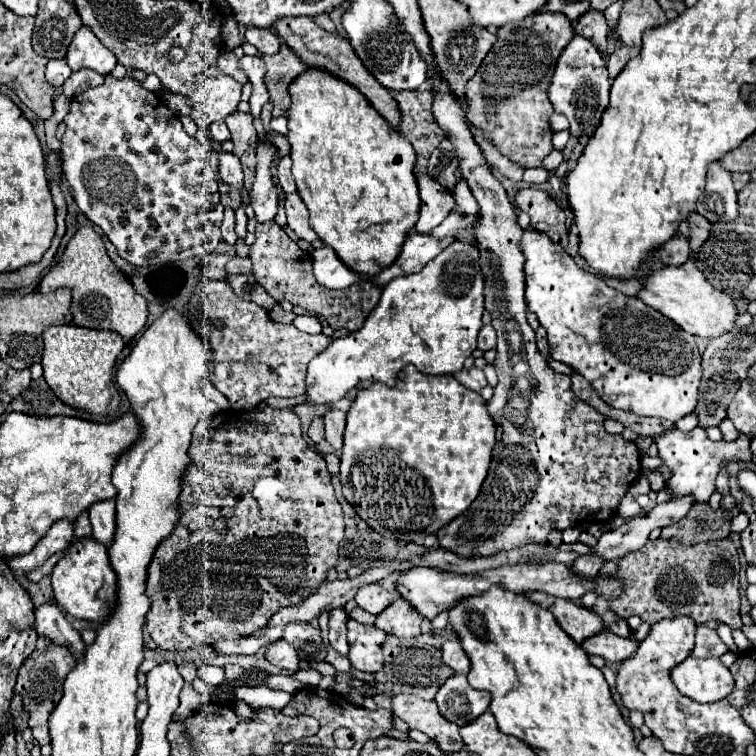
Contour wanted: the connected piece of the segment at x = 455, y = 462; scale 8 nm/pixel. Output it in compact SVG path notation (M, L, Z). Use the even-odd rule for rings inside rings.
M408 364L400 370L392 388L374 382L358 390L348 410L344 446L340 450L342 494L364 522L386 538L408 532L436 534L476 500L490 466L494 444L496 426L480 394L462 388L454 376L428 376Z

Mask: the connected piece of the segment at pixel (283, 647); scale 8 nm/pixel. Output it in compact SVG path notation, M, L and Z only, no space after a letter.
M286 640L272 642L266 648L266 660L284 670L298 670L298 656L296 656L294 648L290 644L286 644Z

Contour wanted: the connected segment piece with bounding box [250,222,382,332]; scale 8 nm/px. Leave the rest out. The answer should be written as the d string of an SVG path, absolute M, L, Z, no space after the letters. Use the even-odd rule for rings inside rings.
M264 222L256 226L256 244L250 248L250 260L254 264L256 282L276 302L288 300L294 306L302 306L314 316L326 318L332 330L338 330L338 328L346 328L350 332L360 330L368 314L376 308L382 290L368 278L360 278L356 284L342 290L330 290L314 280L310 260L304 260L302 256L304 256L304 250L300 250L300 246L294 240L290 240L284 228L280 228L276 222Z

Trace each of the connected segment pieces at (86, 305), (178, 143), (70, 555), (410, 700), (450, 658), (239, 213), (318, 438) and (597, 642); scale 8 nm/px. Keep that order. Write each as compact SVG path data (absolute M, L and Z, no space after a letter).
M86 226L80 228L68 242L62 258L56 266L40 282L40 292L52 292L58 288L72 290L72 322L82 328L96 328L96 330L114 330L126 342L130 342L146 324L148 316L148 302L140 296L130 280L112 264L106 254L104 242L94 228Z
M108 74L102 86L90 88L72 100L64 122L66 132L60 140L64 178L74 190L78 208L88 220L102 228L126 262L134 266L168 264L216 250L222 240L220 222L224 206L212 168L212 148L190 138L182 122L158 94L138 86L130 76L116 80Z
M74 538L54 566L50 580L56 604L76 618L104 622L116 606L116 574L108 564L106 546L94 538Z
M398 694L392 698L392 714L400 716L410 728L424 732L446 754L464 748L458 726L442 718L434 700L422 700L414 694Z
M446 640L442 644L442 660L460 674L468 674L470 672L470 658L464 652L462 644L458 640Z
M240 206L240 208L235 210L235 217L236 217L235 231L239 236L239 238L244 239L248 233L247 231L248 217L245 213L245 208L243 206Z
M314 418L310 422L310 428L308 428L308 436L312 438L312 442L322 442L324 440L324 428L322 428L322 418Z
M642 622L642 626L638 626L638 630L630 632L630 636L626 638L616 636L610 630L604 630L604 632L598 632L596 636L586 638L580 646L588 654L602 656L610 664L620 664L622 660L626 660L626 656L630 656L638 648L638 644L648 636L648 632L650 632L650 624Z

